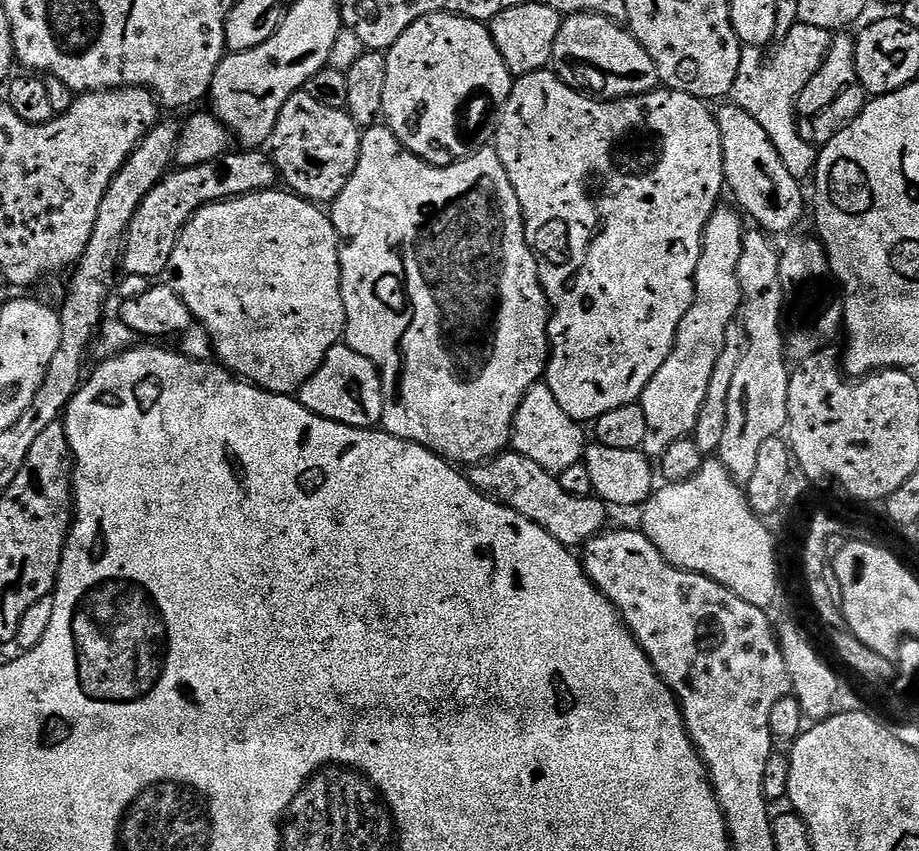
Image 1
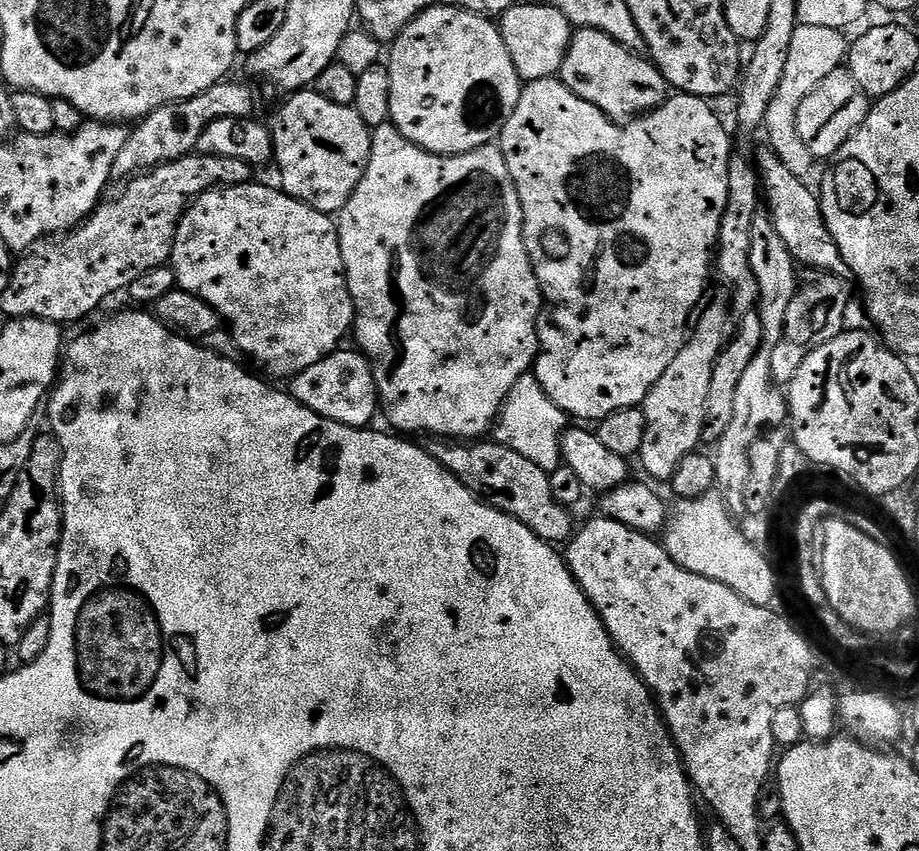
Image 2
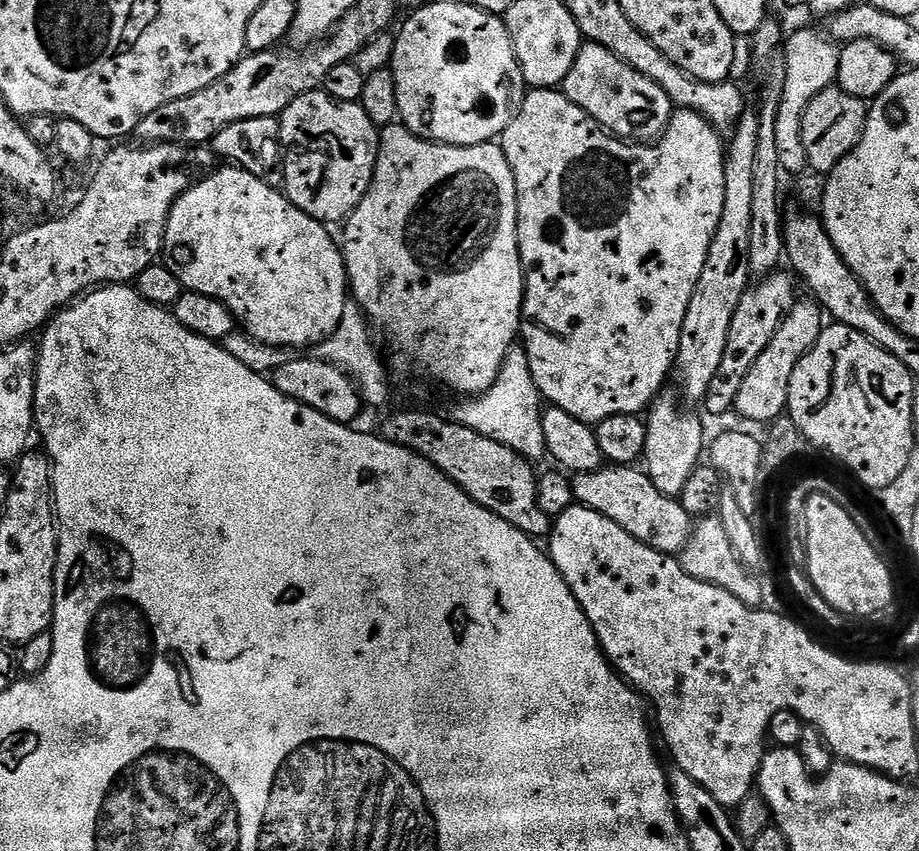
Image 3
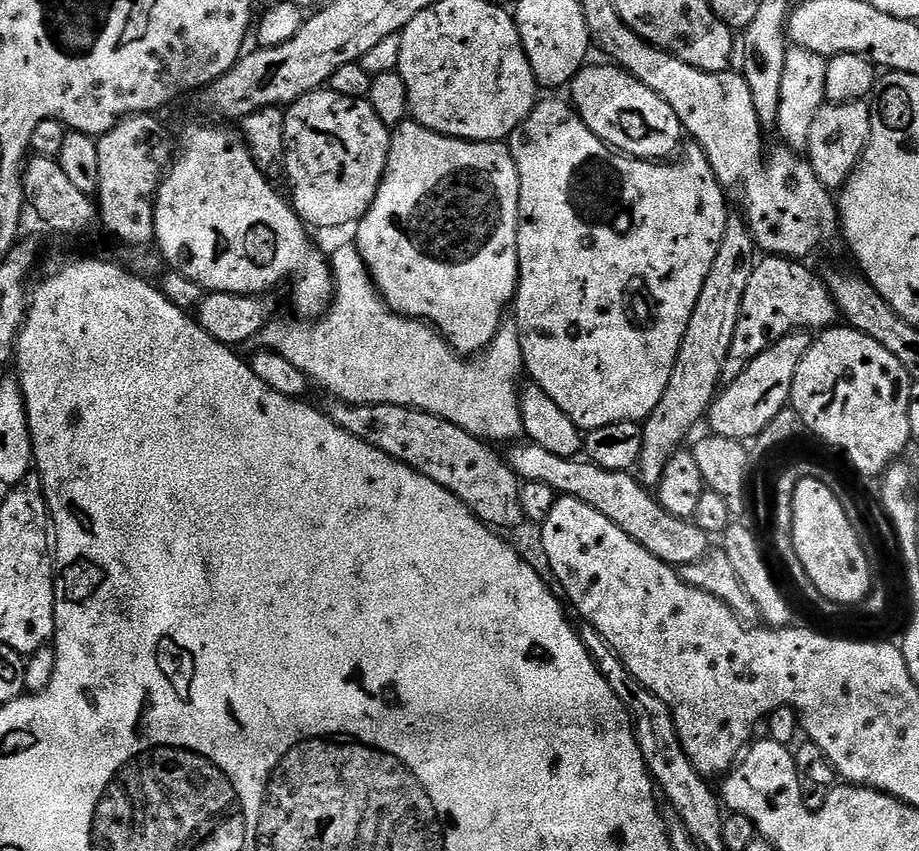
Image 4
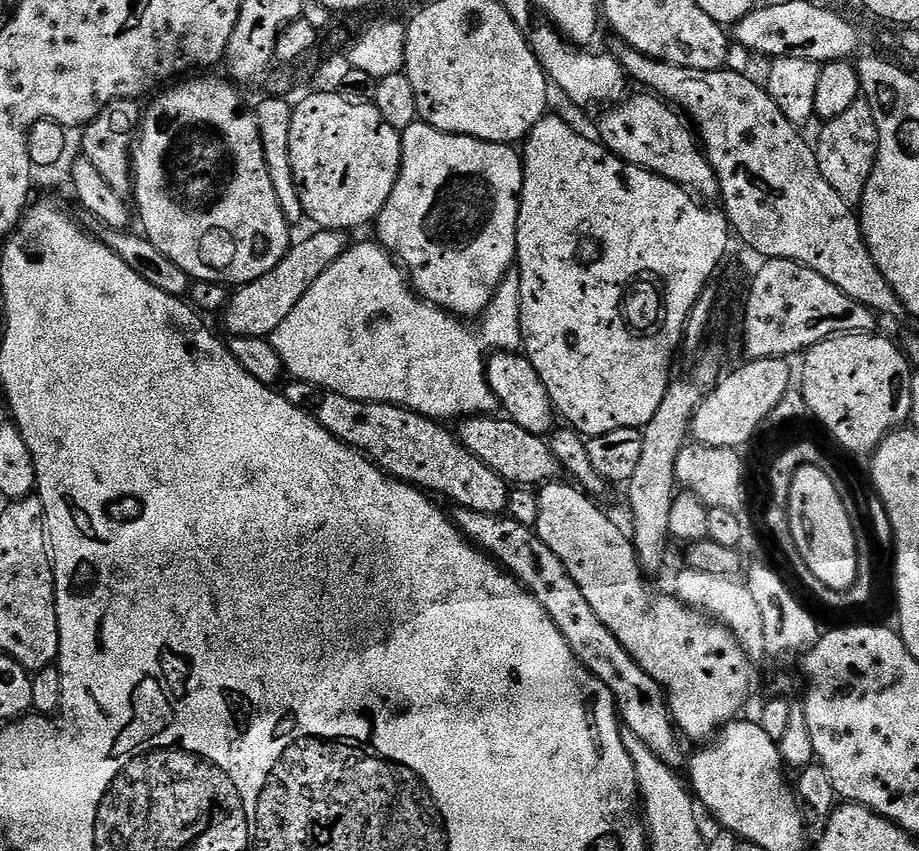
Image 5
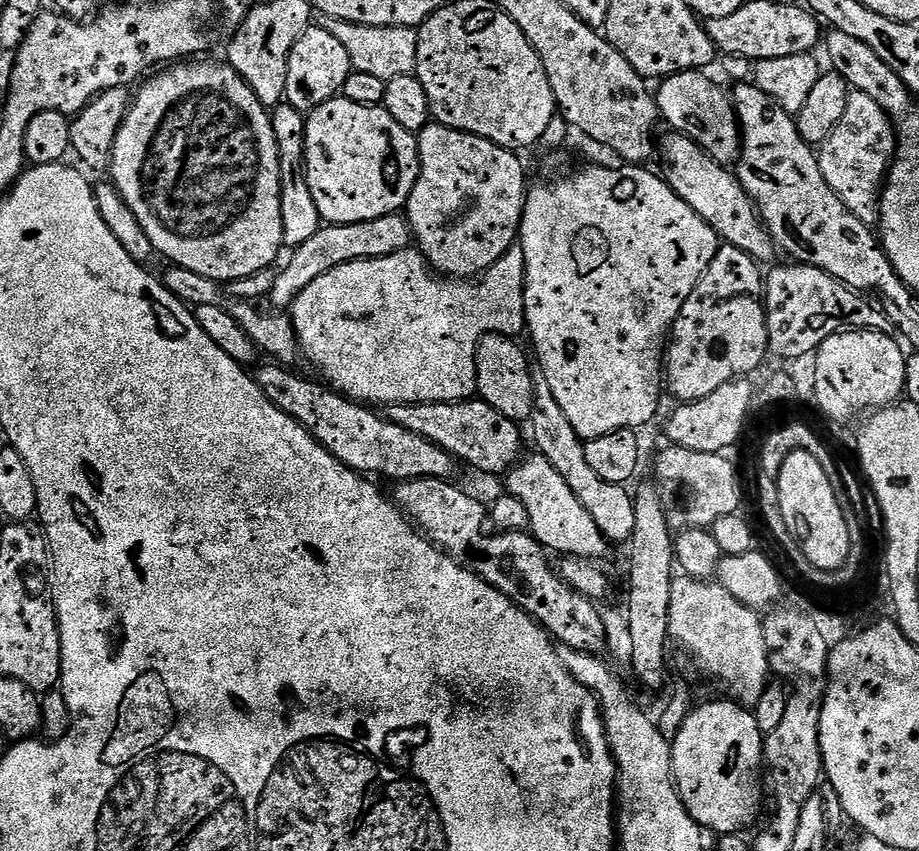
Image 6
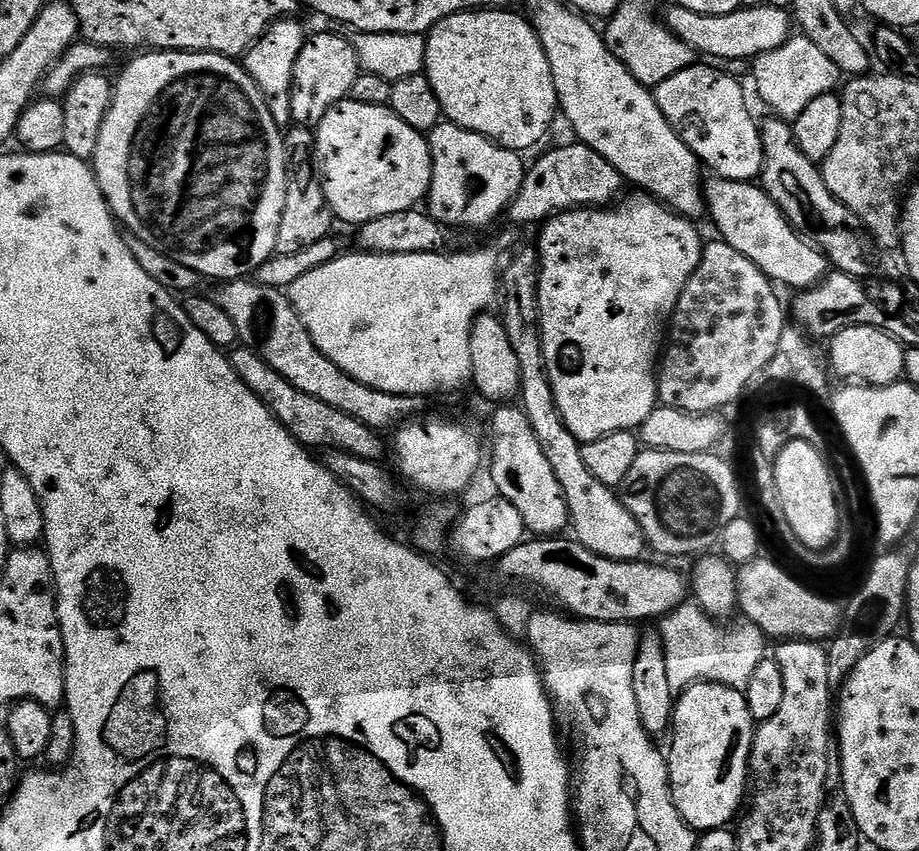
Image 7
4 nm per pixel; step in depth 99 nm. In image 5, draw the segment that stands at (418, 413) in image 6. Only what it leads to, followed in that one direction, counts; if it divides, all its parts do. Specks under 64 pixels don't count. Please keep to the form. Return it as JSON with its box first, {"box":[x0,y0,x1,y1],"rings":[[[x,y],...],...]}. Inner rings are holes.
{"box":[458,415,562,486],"rings":[[[503,415],[463,417],[458,424],[458,435],[462,446],[466,446],[474,458],[482,458],[482,462],[510,486],[543,486],[561,475],[562,469],[558,458],[554,458],[551,443],[545,437],[530,434],[530,430],[522,430],[522,426]]]}

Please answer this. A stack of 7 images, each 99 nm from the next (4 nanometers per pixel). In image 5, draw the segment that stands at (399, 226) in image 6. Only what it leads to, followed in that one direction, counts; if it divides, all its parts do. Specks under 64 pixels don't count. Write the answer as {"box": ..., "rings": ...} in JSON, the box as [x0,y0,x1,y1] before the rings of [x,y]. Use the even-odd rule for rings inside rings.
{"box":[222,230,350,338],"rings":[[[331,230],[313,231],[313,236],[305,238],[301,244],[293,243],[288,252],[262,278],[254,278],[249,284],[239,285],[231,293],[228,307],[222,313],[224,324],[229,328],[232,336],[245,336],[246,338],[258,338],[259,336],[268,338],[282,322],[290,315],[290,310],[302,302],[302,294],[326,274],[328,267],[336,261],[341,254],[350,246],[349,237],[342,232]]]}

